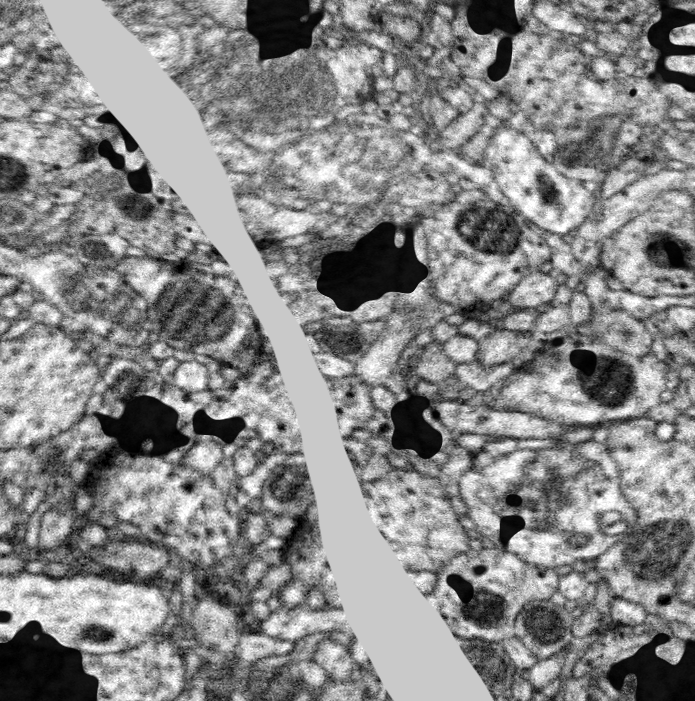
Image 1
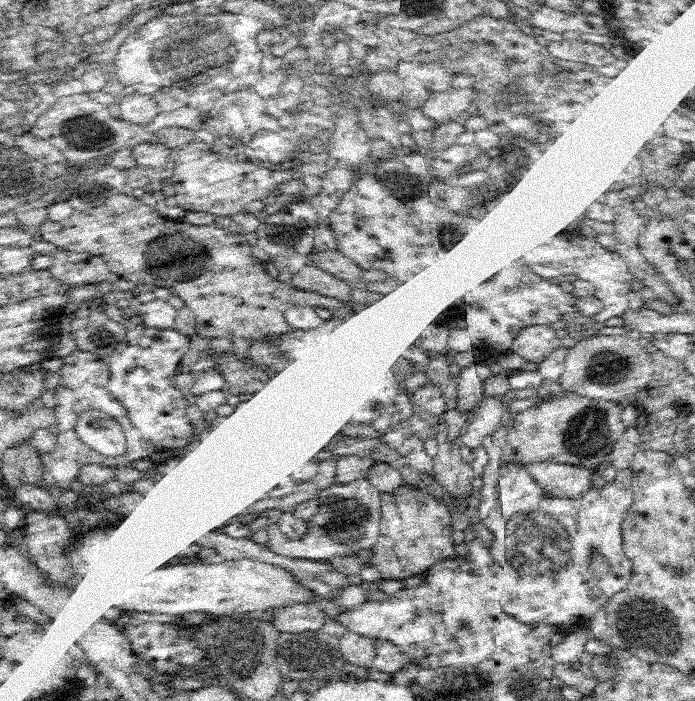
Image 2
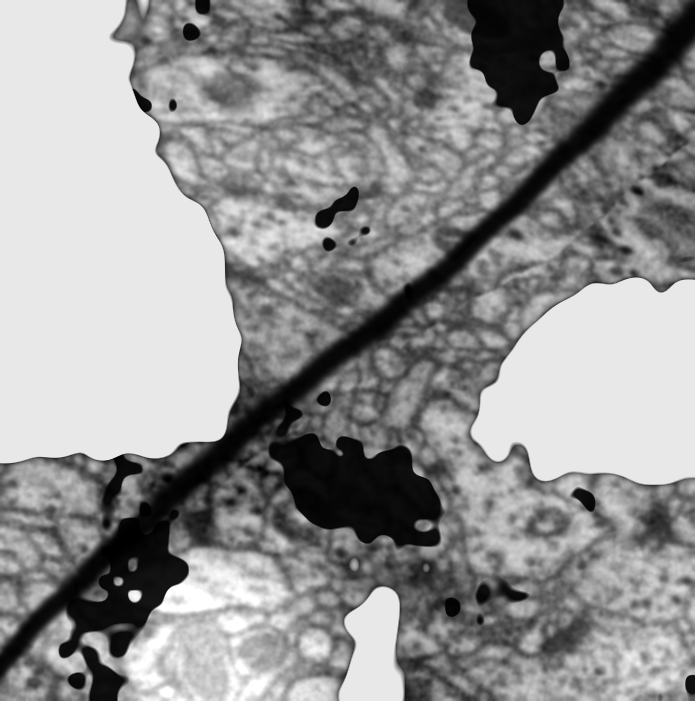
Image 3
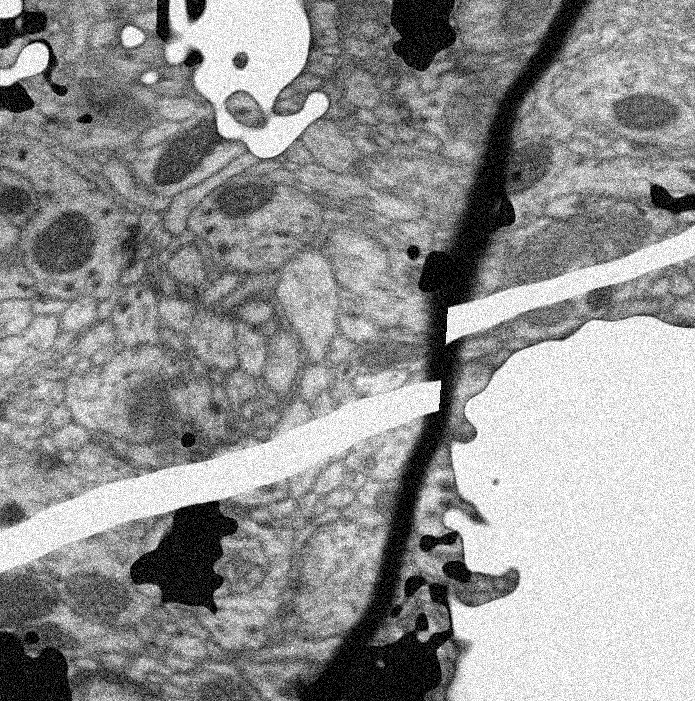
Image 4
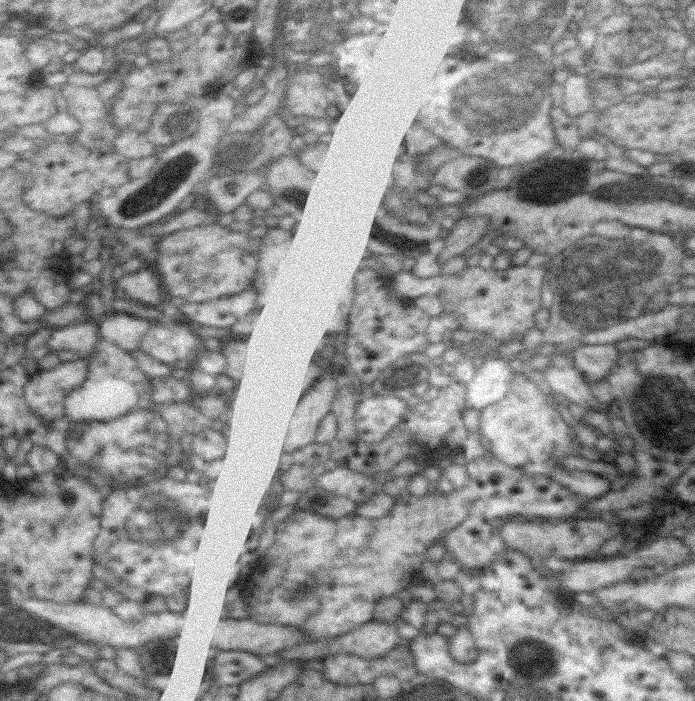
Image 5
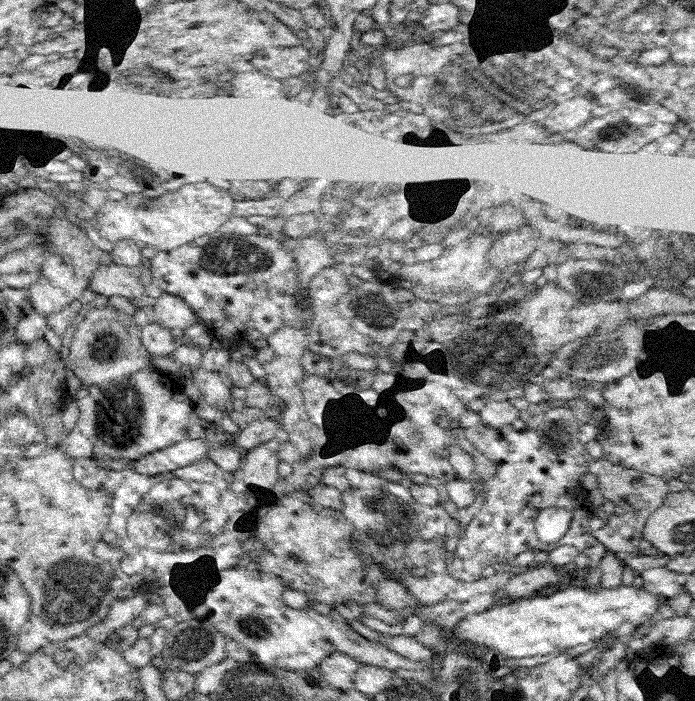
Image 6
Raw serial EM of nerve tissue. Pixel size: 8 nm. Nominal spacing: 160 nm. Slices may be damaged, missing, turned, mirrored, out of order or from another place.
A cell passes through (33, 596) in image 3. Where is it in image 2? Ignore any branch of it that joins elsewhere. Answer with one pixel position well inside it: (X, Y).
(109, 652)

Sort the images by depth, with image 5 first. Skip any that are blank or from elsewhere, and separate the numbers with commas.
5, 4, 1, 6, 2, 3

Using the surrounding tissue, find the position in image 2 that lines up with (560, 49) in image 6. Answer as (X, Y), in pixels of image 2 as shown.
(140, 33)

